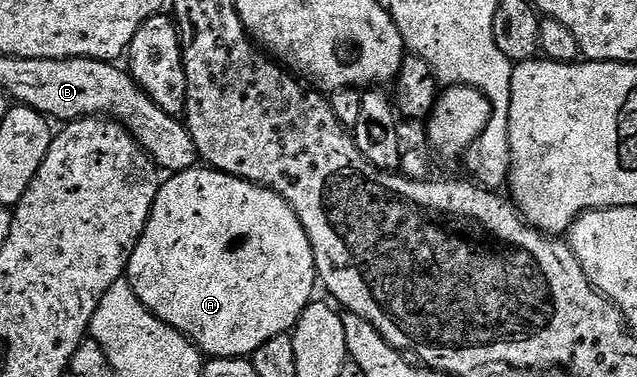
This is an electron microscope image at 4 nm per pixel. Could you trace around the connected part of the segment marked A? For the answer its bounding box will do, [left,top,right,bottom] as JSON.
[127,167,319,359]

